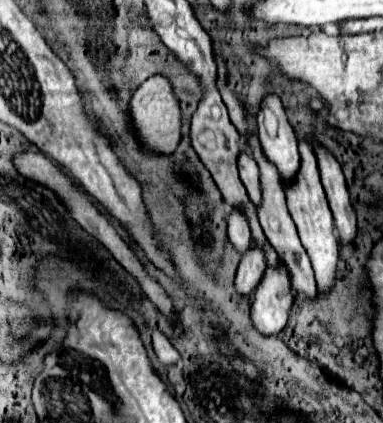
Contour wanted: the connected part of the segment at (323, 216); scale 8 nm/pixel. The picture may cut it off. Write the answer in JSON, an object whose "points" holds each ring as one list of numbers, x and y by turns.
{"points":[[299,141,299,153,301,153,301,171,295,177,295,181,285,189,287,193,287,207,289,215,293,217,297,225,297,233,301,239,301,245,305,247,313,271,315,271,315,281,319,293,329,293,337,281,337,261,339,261,339,237,333,225,333,217,325,199,325,191,319,179,319,167,317,167,317,157,311,151,311,147,305,141]]}

